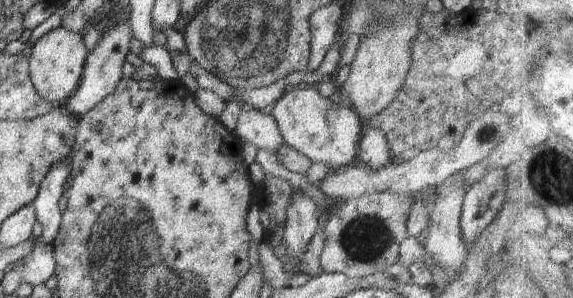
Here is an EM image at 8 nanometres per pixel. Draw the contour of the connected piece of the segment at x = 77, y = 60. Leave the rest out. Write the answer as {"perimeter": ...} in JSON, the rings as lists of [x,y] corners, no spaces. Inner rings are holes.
{"perimeter":[[[60,26],[41,36],[29,49],[27,57],[29,75],[38,94],[51,104],[59,104],[64,102],[79,85],[87,49],[82,34]]]}

